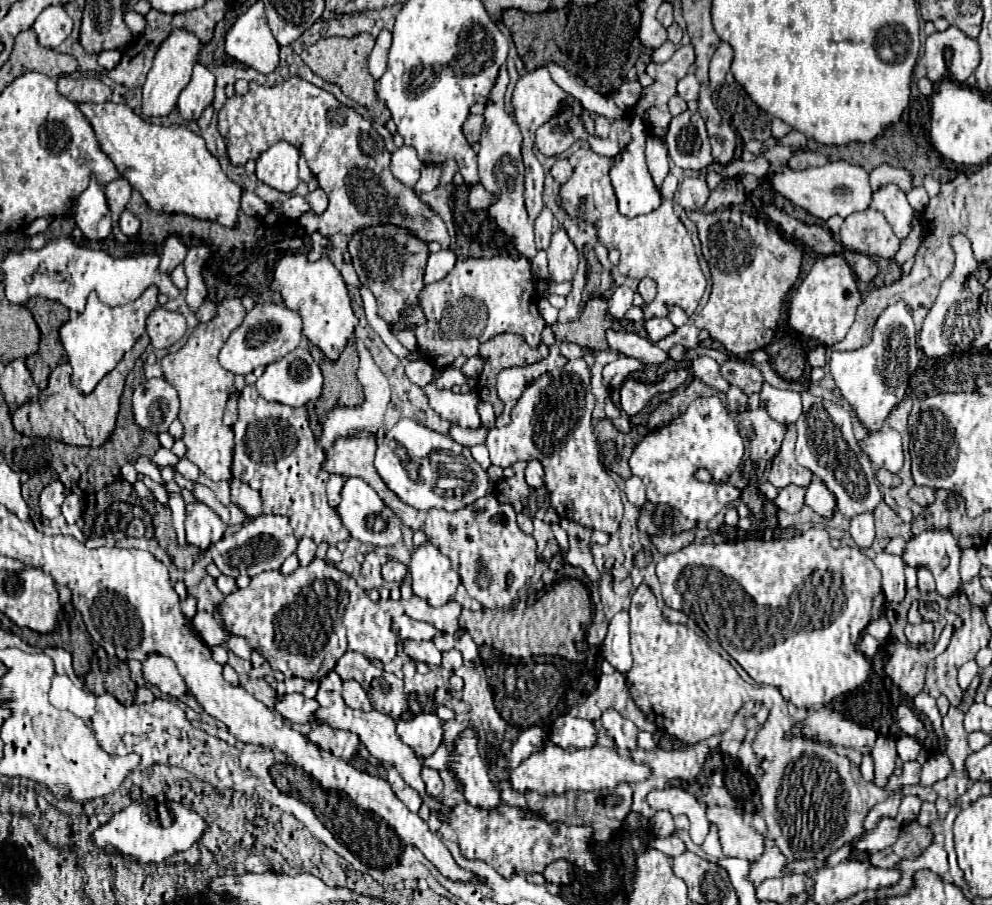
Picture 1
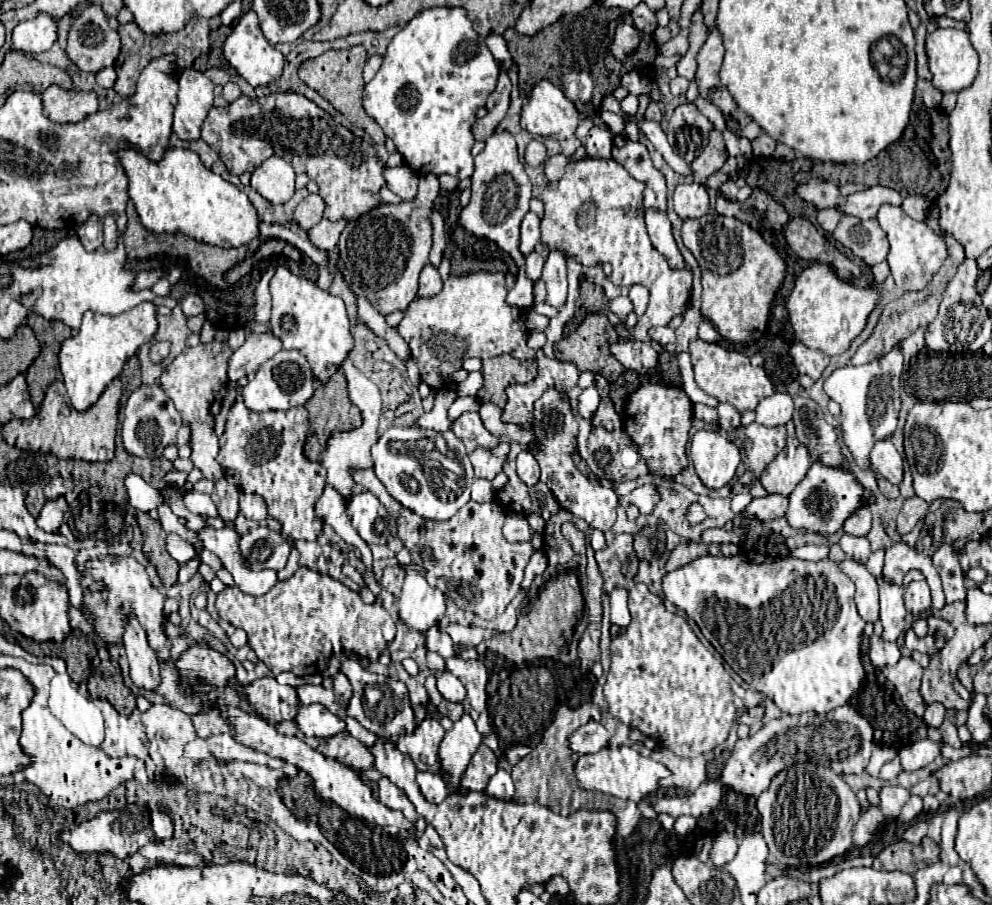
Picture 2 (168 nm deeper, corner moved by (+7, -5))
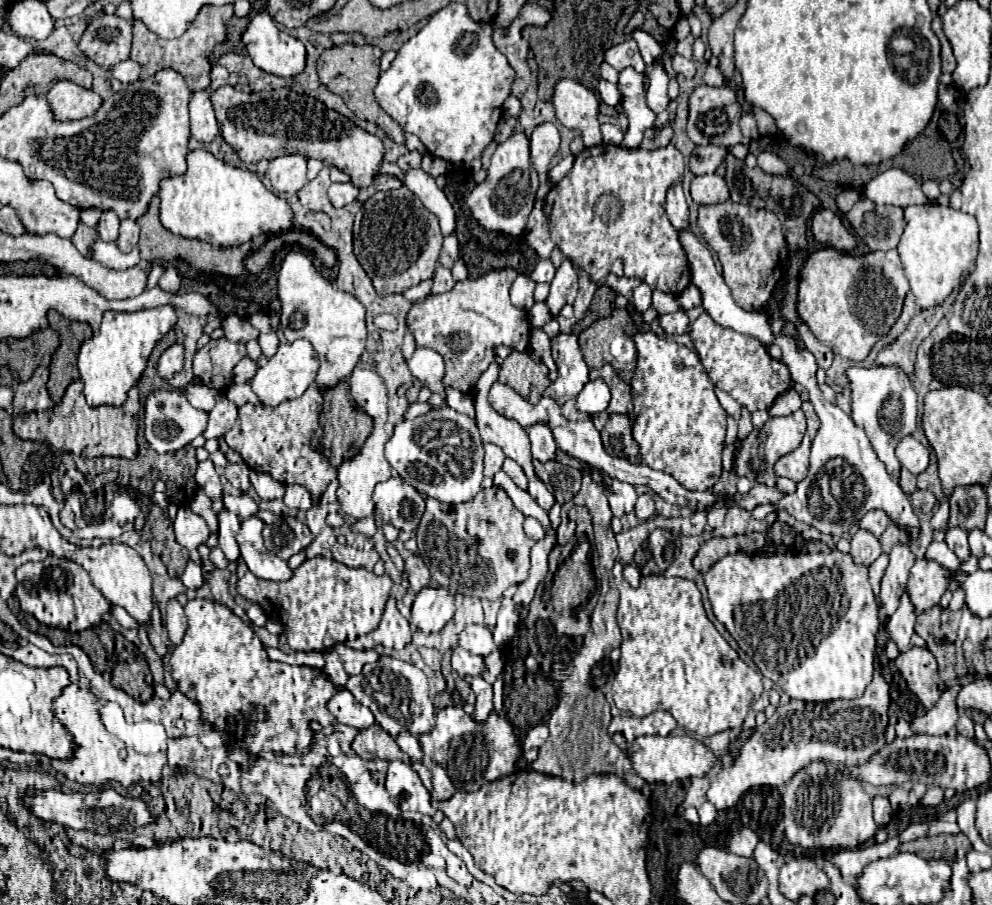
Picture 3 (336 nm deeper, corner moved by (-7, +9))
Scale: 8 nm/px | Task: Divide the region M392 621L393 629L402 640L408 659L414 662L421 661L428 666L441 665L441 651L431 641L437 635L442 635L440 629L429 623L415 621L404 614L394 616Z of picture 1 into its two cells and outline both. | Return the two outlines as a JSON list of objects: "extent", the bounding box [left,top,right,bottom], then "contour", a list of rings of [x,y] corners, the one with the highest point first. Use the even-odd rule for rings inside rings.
[{"extent":[393,614,442,641],"contour":[[[399,614],[393,618],[393,629],[398,638],[402,640],[431,641],[437,635],[442,635],[440,629],[436,629],[429,623],[415,621],[408,615]]]},{"extent":[402,640,441,666],"contour":[[[404,640],[402,643],[408,659],[414,662],[421,661],[428,666],[441,665],[441,651],[435,647],[432,641]]]}]

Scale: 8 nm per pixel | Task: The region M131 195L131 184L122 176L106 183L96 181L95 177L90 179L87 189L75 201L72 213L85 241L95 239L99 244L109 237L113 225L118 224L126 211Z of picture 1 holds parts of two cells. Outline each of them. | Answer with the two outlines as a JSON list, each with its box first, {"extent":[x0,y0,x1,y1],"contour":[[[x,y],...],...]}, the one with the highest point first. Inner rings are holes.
[{"extent":[103,176,132,225],"contour":[[[119,176],[119,179],[103,183],[105,198],[109,205],[112,224],[117,225],[119,218],[124,214],[132,195],[132,187],[129,181]]]},{"extent":[72,179,112,244],"contour":[[[90,179],[87,189],[79,195],[73,206],[72,217],[77,227],[83,231],[85,241],[95,239],[97,244],[110,236],[112,218],[107,205],[103,183]]]}]

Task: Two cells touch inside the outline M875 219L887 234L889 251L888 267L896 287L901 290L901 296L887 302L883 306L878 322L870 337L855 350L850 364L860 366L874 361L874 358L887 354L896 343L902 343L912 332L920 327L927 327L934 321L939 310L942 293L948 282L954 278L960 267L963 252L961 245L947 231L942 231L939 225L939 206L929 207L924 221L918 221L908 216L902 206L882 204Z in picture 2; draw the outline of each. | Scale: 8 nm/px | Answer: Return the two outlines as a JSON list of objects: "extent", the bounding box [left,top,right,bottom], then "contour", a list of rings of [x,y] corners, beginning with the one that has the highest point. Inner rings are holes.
[{"extent":[875,204,946,293],"contour":[[[882,204],[875,219],[880,223],[889,240],[887,262],[896,287],[901,290],[901,293],[925,289],[926,283],[937,274],[946,259],[945,239],[934,233],[924,221],[914,220],[908,216],[902,206]]]},{"extent":[850,204,963,366],"contour":[[[937,204],[929,207],[928,215],[924,219],[933,232],[941,235],[942,239],[945,239],[947,247],[946,259],[940,266],[937,274],[934,274],[933,278],[926,283],[925,289],[901,293],[901,296],[894,300],[887,302],[883,306],[882,312],[878,318],[878,322],[874,326],[870,337],[863,342],[855,350],[855,354],[852,355],[850,364],[854,366],[860,366],[867,364],[867,362],[874,361],[874,358],[882,357],[882,354],[887,354],[888,351],[894,347],[896,343],[902,343],[912,332],[920,327],[927,327],[934,321],[939,310],[939,304],[941,302],[942,293],[948,282],[954,278],[956,271],[960,267],[963,252],[961,245],[951,236],[947,231],[942,231],[942,227],[939,225],[939,206]]]}]

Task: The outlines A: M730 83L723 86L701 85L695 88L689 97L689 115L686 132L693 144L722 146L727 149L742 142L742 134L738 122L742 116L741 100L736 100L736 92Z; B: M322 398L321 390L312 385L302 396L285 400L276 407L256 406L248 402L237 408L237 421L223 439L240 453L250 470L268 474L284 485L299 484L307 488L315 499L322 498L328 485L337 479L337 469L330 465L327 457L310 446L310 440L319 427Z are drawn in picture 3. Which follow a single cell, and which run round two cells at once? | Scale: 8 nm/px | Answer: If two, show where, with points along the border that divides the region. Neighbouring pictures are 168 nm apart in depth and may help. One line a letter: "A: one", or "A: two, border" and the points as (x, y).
A: one
B: one

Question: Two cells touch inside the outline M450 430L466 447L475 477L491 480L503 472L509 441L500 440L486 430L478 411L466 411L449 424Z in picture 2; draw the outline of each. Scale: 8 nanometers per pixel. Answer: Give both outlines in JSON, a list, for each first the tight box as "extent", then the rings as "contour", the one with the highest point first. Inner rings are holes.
[{"extent":[449,411,500,453],"contour":[[[466,411],[458,415],[449,428],[466,447],[467,453],[477,450],[477,447],[493,449],[500,441],[499,437],[486,430],[478,411]]]},{"extent":[469,440,510,481],"contour":[[[500,440],[497,446],[493,446],[493,449],[477,447],[477,450],[469,453],[475,477],[492,481],[499,472],[503,472],[508,453],[510,453],[510,444],[505,440]]]}]

